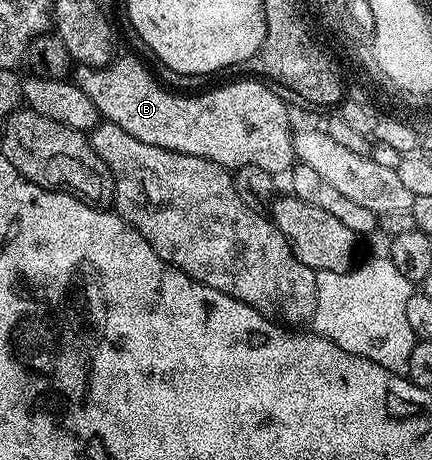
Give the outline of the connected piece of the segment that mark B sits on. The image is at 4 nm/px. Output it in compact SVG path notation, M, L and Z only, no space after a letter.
M123 55L116 56L111 64L102 69L76 64L73 80L81 87L81 91L85 91L85 95L89 95L89 99L93 99L103 121L111 121L121 127L121 131L129 131L129 135L133 135L133 139L141 139L141 143L153 143L153 147L181 155L197 155L228 171L246 165L256 165L261 167L261 171L269 171L273 175L286 174L290 170L295 161L295 148L291 142L293 128L287 123L286 103L278 97L280 94L270 84L259 79L235 81L224 89L212 88L210 91L188 95L183 91L172 91L160 82L144 62L143 65L137 58Z

